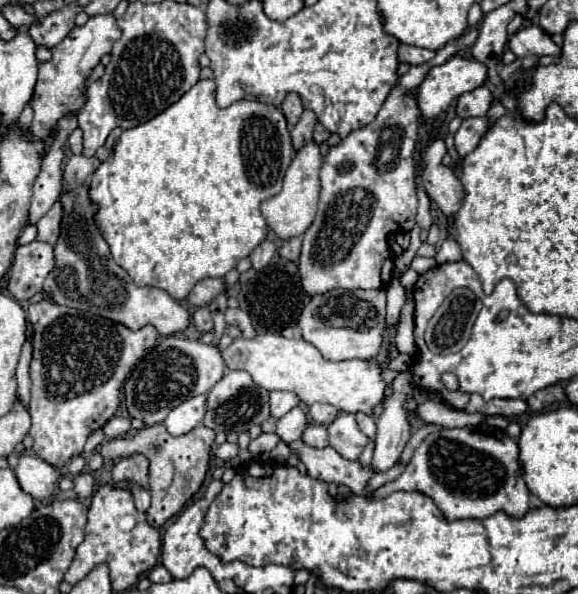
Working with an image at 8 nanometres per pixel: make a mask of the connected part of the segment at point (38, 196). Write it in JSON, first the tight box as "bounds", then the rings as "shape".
{"bounds":[29,115,77,223],"shape":[[[69,115],[59,121],[53,145],[43,157],[41,173],[33,185],[33,197],[31,197],[31,209],[29,209],[29,221],[37,223],[49,209],[51,205],[61,197],[61,187],[63,187],[63,171],[61,171],[61,161],[65,157],[65,145],[67,137],[71,131],[77,127],[77,117]]]}

